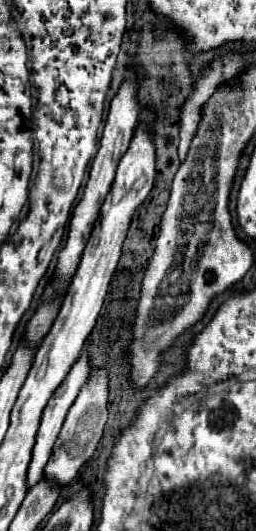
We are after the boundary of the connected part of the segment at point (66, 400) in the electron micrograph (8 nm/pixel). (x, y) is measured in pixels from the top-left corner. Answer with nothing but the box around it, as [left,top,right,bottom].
[27,346,91,488]

